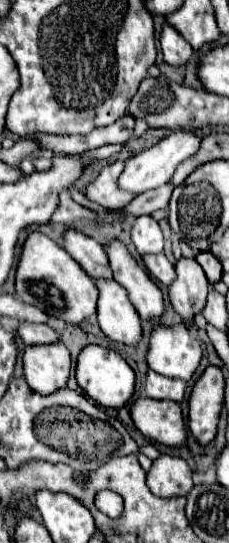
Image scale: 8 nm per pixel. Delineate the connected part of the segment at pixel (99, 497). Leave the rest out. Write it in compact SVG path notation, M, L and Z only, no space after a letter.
M102 490L96 494L96 508L106 516L120 516L124 512L124 498L120 498L116 492Z

